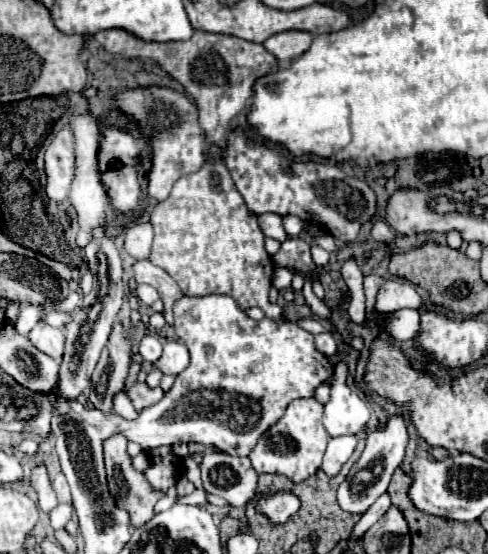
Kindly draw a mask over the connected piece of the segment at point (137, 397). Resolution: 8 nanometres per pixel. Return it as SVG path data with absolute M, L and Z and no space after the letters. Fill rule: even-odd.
M136 381L132 383L132 387L128 389L128 397L134 405L136 411L142 411L144 407L150 407L154 403L158 403L164 397L164 391L160 387L148 387L144 381Z

